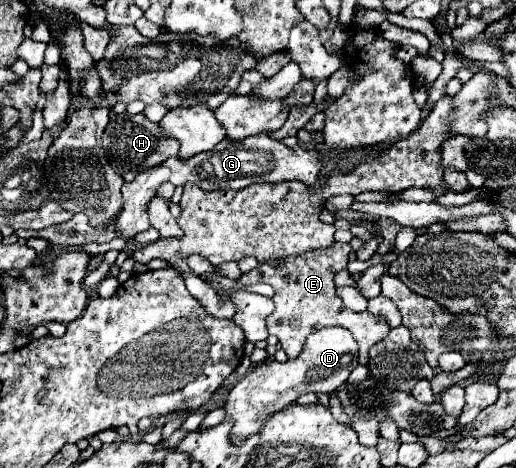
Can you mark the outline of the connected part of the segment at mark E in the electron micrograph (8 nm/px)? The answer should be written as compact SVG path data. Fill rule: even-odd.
M334 242L324 252L308 254L308 260L304 256L296 256L296 260L288 260L288 264L284 264L284 268L272 268L268 264L260 264L258 268L250 270L248 274L242 274L236 280L240 284L240 288L246 288L246 286L256 284L256 282L266 282L274 288L272 300L275 309L266 318L266 326L268 326L268 332L278 338L278 342L284 348L284 352L288 354L288 358L296 358L300 354L304 340L312 332L316 332L324 326L342 326L342 328L348 328L354 334L354 338L360 346L358 360L360 360L360 364L366 366L370 346L374 346L378 340L382 340L388 334L390 326L386 324L384 318L372 316L368 312L346 310L344 304L342 304L342 298L336 294L334 276L336 276L336 272L346 268L350 250L352 250L350 244Z

